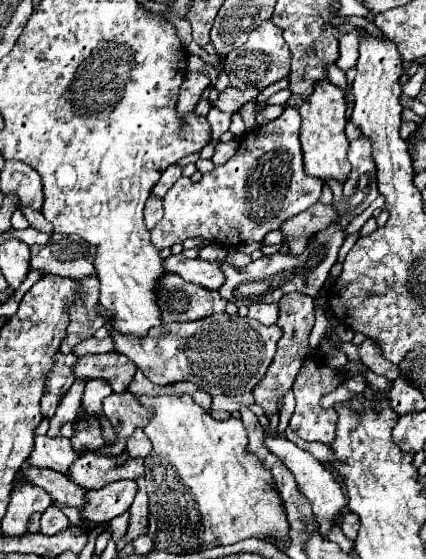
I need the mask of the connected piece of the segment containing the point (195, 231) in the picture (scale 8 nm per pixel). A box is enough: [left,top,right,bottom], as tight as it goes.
[151,106,323,250]

